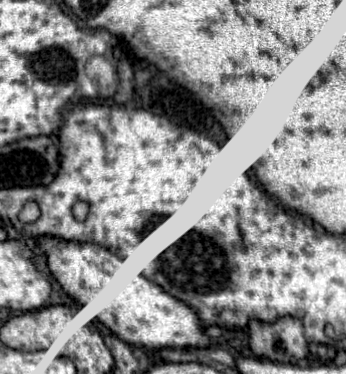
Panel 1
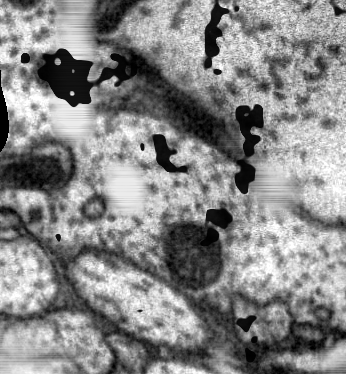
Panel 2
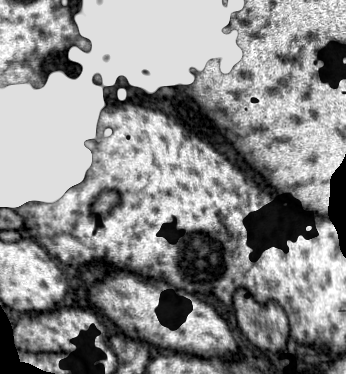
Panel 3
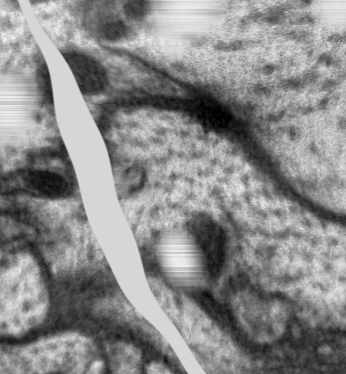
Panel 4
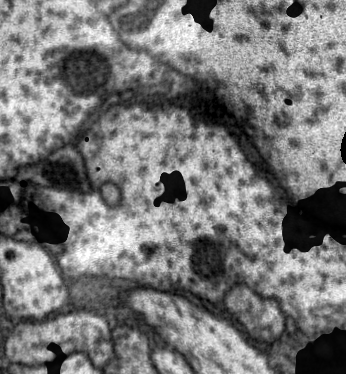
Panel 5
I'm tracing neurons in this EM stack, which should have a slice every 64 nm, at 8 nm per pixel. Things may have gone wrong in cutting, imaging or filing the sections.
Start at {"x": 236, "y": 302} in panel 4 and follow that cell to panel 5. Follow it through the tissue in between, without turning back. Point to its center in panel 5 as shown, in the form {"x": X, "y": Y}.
{"x": 261, "y": 316}

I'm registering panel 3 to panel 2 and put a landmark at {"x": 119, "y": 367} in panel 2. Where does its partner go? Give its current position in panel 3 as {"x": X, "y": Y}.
{"x": 118, "y": 369}

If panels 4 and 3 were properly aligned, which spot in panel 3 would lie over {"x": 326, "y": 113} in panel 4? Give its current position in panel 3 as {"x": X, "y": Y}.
{"x": 324, "y": 124}

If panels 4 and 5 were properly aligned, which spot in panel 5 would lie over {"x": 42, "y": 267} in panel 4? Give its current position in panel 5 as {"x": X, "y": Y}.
{"x": 51, "y": 258}

